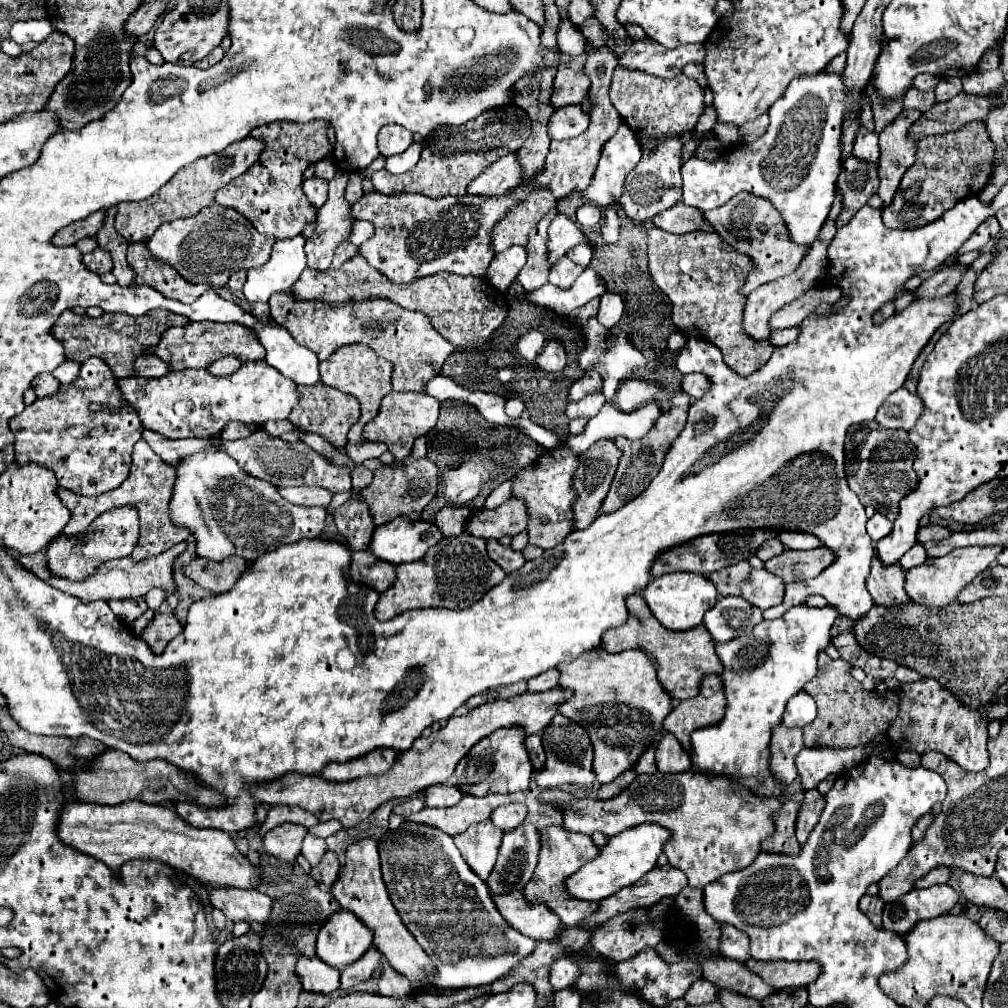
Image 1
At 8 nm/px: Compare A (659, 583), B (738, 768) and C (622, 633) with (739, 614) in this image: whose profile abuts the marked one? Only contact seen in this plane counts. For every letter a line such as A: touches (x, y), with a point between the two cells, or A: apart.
A: touches (709, 609)
B: touches (741, 636)
C: touches (709, 632)

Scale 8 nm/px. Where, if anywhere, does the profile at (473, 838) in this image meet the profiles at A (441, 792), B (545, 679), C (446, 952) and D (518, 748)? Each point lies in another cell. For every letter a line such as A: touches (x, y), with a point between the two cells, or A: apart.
A: apart
B: apart
C: touches (466, 861)
D: apart

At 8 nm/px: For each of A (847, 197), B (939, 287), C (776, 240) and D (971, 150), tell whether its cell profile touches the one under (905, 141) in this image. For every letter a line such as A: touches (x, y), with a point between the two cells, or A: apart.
A: touches (878, 180)
B: apart
C: apart
D: touches (904, 174)

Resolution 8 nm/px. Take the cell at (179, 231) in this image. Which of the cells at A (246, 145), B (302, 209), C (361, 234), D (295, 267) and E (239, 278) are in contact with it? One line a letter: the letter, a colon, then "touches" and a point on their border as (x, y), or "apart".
A: touches (179, 219)
B: touches (246, 219)
C: apart
D: touches (268, 259)
E: touches (232, 273)

